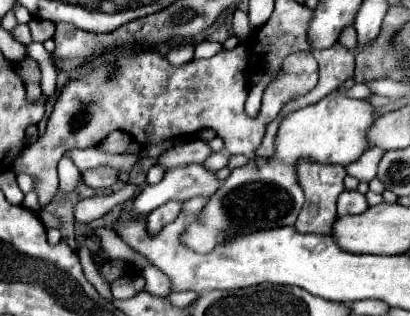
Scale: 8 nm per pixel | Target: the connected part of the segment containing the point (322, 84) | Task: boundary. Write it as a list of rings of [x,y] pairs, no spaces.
[[[340,42],[334,44],[336,56],[318,56],[320,66],[320,80],[312,92],[308,92],[304,98],[296,100],[298,108],[306,108],[328,96],[330,92],[338,90],[348,78],[354,74],[354,54],[346,50]]]

